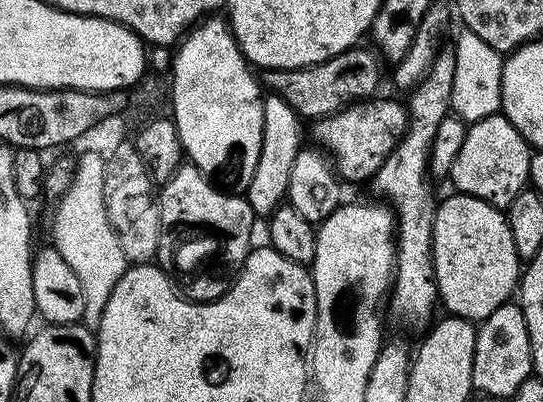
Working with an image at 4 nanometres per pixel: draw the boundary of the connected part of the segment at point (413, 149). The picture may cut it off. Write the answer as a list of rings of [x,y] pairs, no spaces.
[[[439,50],[432,69],[409,92],[410,123],[406,126],[406,134],[394,146],[392,153],[388,153],[384,165],[380,165],[372,180],[372,186],[383,195],[379,196],[392,208],[396,220],[396,266],[388,307],[389,310],[390,307],[394,310],[396,318],[403,319],[414,327],[420,326],[421,323],[429,324],[434,303],[436,307],[432,257],[432,225],[436,198],[434,199],[434,191],[430,188],[428,172],[436,129],[440,126],[440,121],[444,121],[444,117],[452,111],[450,98],[458,56],[453,50],[446,50]]]

